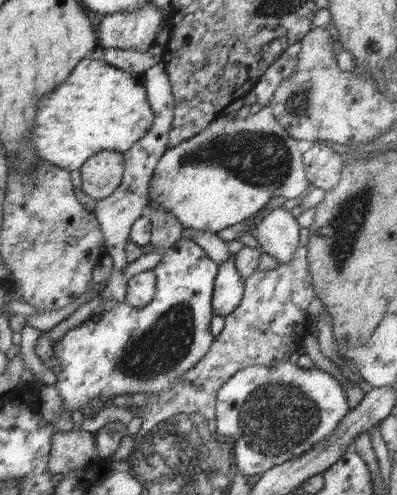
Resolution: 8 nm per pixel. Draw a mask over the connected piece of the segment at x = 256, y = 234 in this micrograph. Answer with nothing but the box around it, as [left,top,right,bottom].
[217,207,301,264]

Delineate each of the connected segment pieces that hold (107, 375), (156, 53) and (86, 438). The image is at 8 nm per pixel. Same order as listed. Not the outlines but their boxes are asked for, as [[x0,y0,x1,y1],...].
[[54,238,218,413],[103,42,164,75],[47,430,99,476]]

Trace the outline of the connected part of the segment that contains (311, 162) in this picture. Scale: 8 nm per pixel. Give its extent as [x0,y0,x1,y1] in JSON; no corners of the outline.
[302,144,345,192]

